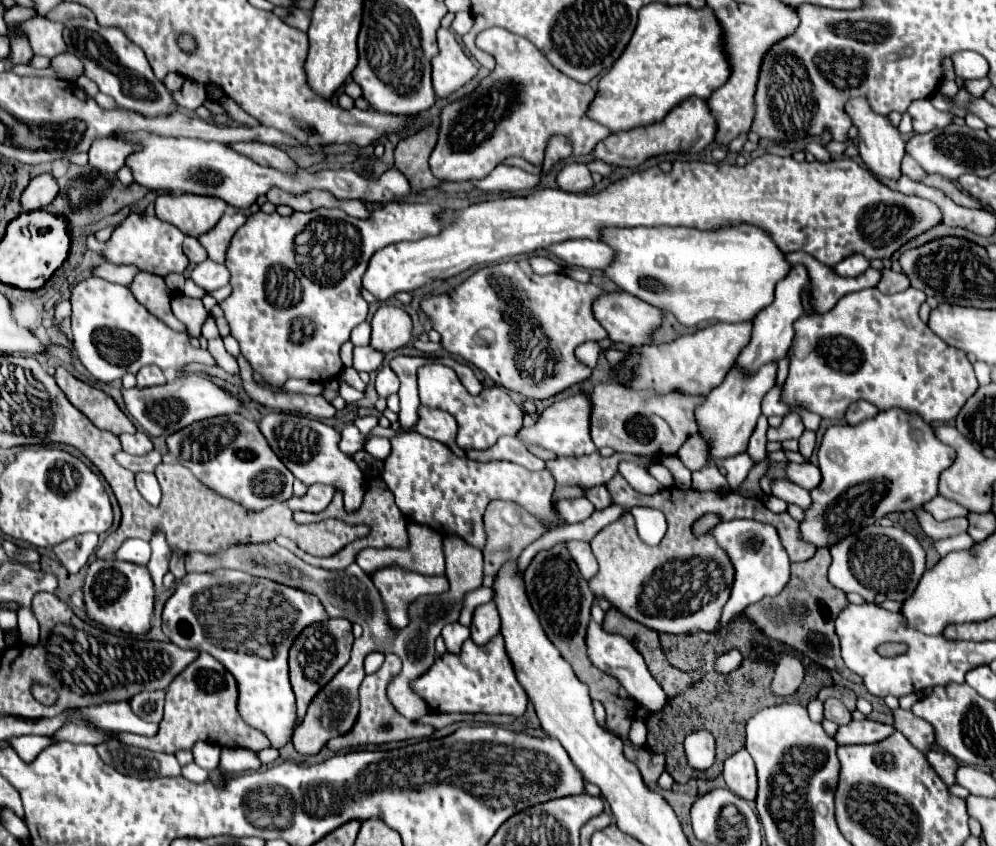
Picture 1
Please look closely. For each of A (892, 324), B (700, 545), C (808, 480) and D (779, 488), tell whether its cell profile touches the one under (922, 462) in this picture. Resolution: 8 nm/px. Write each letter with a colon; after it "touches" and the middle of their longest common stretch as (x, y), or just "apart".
A: touches (909, 412)
B: touches (804, 539)
C: touches (821, 478)
D: touches (810, 500)

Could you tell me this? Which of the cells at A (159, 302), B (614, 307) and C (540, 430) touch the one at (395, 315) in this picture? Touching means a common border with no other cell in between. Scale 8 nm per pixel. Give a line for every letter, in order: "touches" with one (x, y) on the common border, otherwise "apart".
A: apart
B: apart
C: apart

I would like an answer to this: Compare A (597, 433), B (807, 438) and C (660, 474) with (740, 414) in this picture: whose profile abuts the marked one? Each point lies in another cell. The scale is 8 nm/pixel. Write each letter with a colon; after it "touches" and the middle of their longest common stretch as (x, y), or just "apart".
A: touches (694, 415)
B: apart
C: apart

